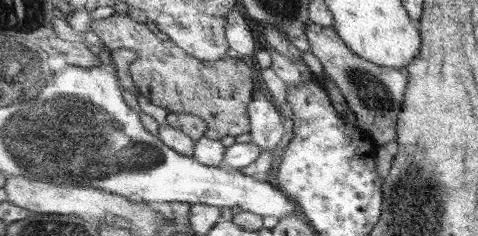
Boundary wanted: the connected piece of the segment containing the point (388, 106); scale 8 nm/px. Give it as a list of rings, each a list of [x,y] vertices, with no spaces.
[[[310,22],[306,31],[312,44],[312,54],[322,63],[325,78],[332,80],[339,88],[349,108],[355,114],[358,126],[366,129],[378,146],[397,141],[398,118],[404,109],[409,83],[406,71],[395,67],[382,67],[359,56],[349,48],[333,27],[323,27]]]

